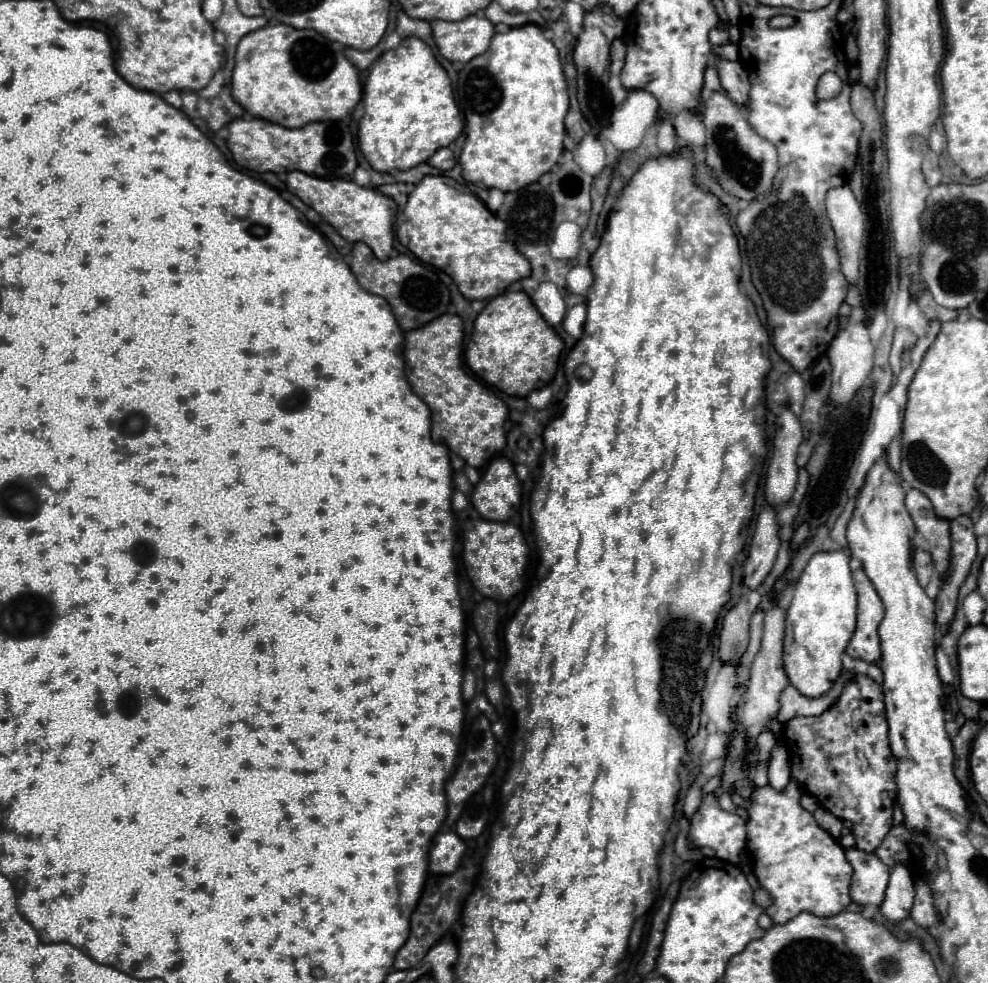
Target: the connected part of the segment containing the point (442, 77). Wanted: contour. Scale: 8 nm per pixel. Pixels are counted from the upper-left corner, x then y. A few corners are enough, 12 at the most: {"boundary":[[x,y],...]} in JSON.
{"boundary":[[406,37],[364,83],[358,147],[412,169],[464,129],[448,73]]}

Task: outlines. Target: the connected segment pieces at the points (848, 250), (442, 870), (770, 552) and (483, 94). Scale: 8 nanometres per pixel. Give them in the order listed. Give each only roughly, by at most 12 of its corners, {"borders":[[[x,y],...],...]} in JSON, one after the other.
{"borders":[[[850,187],[830,189],[826,213],[840,269],[858,281],[864,215]],[[454,833],[432,839],[430,871],[456,871],[466,845]],[[764,505],[756,520],[742,581],[758,589],[778,549],[776,511]],[[534,23],[458,77],[462,177],[518,191],[564,150],[568,91]]]}

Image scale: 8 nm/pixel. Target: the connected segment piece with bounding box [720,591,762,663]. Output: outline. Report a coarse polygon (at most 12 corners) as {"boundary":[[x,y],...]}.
{"boundary":[[748,591],[724,617],[720,659],[736,661],[748,645],[750,617],[760,603]]}

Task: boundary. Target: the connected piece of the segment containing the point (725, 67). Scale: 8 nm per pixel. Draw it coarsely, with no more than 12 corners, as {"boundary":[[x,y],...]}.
{"boundary":[[714,59],[720,85],[744,109],[750,81],[740,63]]}

